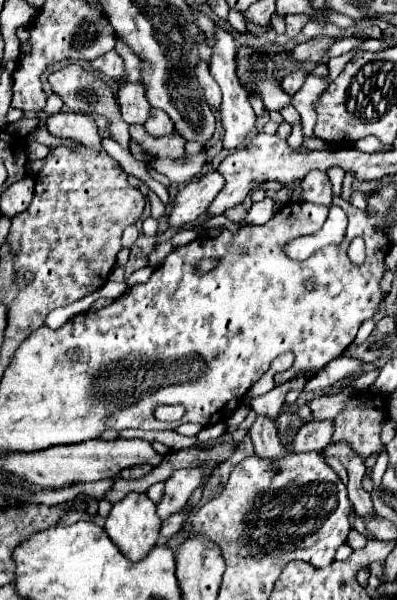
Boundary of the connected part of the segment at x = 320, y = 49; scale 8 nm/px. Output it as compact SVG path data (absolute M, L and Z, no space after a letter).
M315 37L315 39L303 39L295 49L291 49L293 59L297 61L313 61L321 63L327 49L337 43L339 37Z

